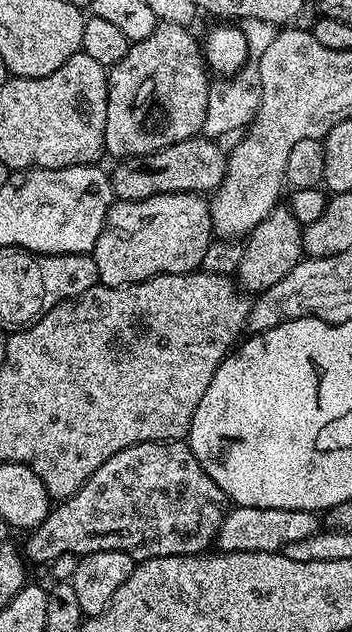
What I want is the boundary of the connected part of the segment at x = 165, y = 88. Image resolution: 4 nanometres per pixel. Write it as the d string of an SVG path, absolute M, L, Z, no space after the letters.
M157 21L154 32L150 32L146 40L131 43L126 56L122 56L122 60L118 60L118 64L114 64L108 70L104 148L109 155L113 154L113 159L149 154L187 138L195 138L203 131L210 71L204 61L201 39L195 38L192 32L182 24Z

